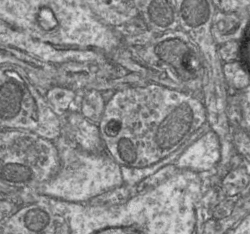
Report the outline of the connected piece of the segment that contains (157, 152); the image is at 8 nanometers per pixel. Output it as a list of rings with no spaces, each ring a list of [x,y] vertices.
[[[149,82],[144,87],[118,90],[106,103],[103,115],[97,125],[104,150],[116,163],[121,166],[142,168],[151,166],[170,155],[205,123],[207,123],[207,113],[199,96]]]

